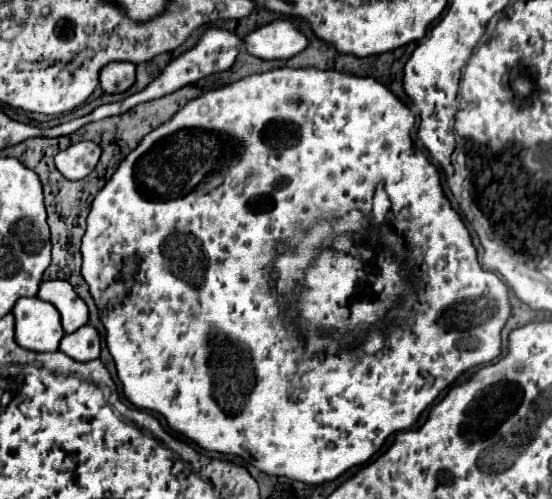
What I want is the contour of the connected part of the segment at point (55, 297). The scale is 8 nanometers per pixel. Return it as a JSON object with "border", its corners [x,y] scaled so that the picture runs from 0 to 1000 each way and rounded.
{"border":[[[120,561],[76,565],[69,597],[91,605],[109,625],[112,657],[120,669],[130,669],[159,649],[159,617]]]}

